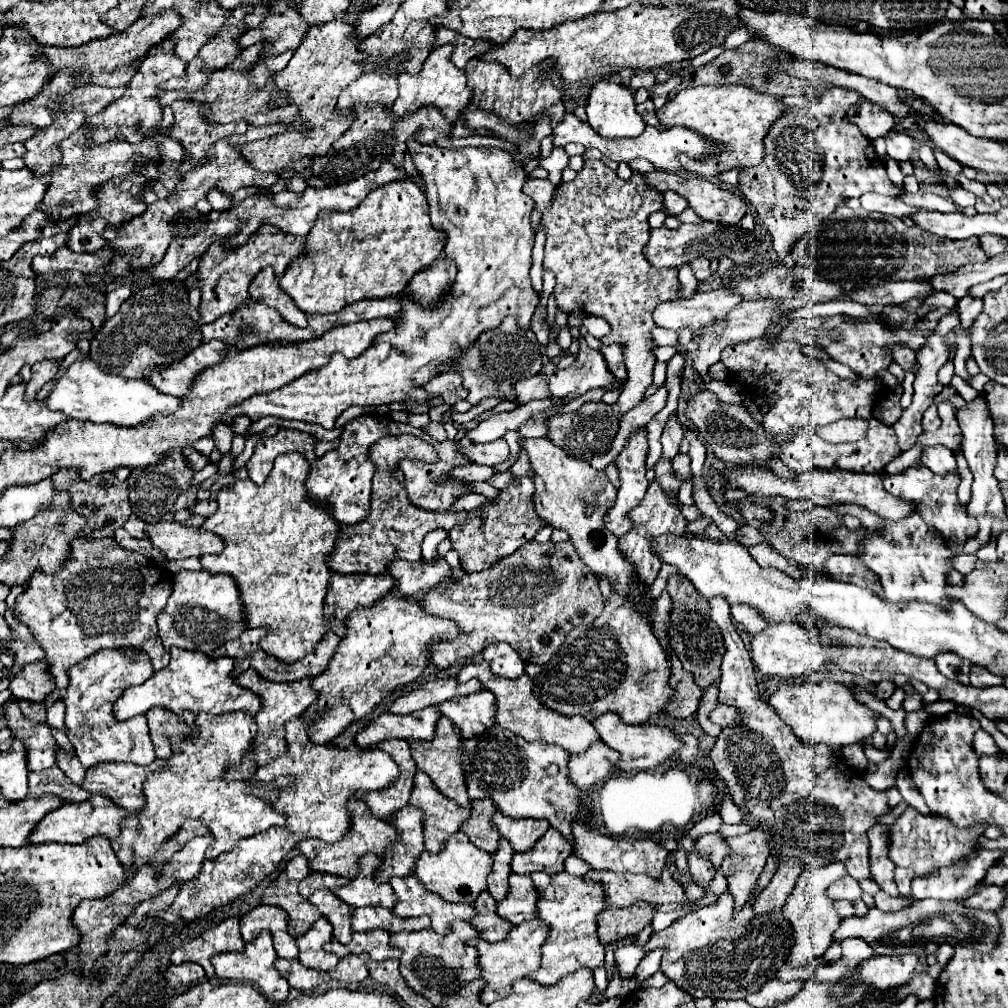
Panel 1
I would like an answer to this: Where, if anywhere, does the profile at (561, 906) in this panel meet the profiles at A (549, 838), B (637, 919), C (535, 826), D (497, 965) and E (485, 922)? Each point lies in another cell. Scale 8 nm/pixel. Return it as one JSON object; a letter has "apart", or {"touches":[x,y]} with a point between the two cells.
{"A":{"touches":[547,872]},"B":{"touches":[596,927]},"C":"apart","D":{"touches":[541,946]},"E":"apart"}

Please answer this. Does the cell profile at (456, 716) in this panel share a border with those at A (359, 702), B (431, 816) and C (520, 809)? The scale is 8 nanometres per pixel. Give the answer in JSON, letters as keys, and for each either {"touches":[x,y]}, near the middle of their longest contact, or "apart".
{"A":"apart","B":"apart","C":{"touches":[479,734]}}

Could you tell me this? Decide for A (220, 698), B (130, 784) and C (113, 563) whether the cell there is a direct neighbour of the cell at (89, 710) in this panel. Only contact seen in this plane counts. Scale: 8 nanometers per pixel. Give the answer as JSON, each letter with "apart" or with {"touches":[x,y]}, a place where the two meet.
{"A":{"touches":[121,694]},"B":{"touches":[122,762]},"C":{"touches":[88,657]}}

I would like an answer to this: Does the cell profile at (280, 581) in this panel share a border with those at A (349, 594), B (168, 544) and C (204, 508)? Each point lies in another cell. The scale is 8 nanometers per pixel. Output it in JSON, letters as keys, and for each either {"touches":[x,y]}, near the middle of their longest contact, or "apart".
{"A":{"touches":[323,603]},"B":{"touches":[215,535]},"C":{"touches":[216,509]}}

